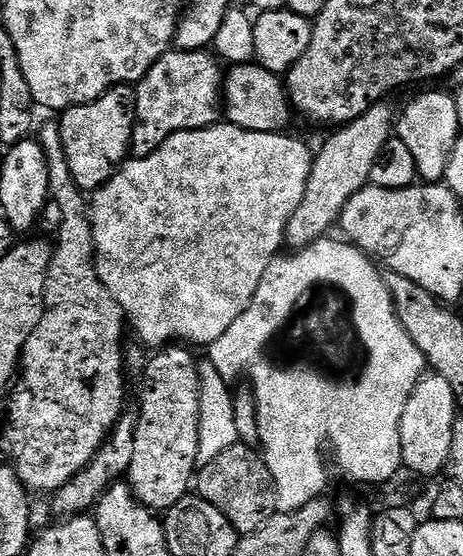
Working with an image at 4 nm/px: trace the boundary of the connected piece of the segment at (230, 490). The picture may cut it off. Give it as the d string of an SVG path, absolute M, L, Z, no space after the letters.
M238 443L222 451L218 459L199 466L194 478L194 489L199 497L206 499L206 503L218 507L218 511L230 519L240 535L258 532L278 512L274 475L270 475L270 467L263 456L250 445Z

